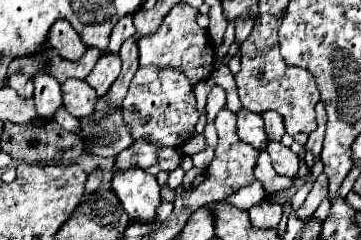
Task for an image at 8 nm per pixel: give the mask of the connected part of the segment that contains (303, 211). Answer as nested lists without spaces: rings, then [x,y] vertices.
[[[321,174],[321,176],[317,178],[313,190],[309,192],[307,200],[295,210],[295,216],[297,216],[299,220],[307,220],[307,218],[319,208],[319,204],[321,204],[325,198],[327,198],[327,176]]]

